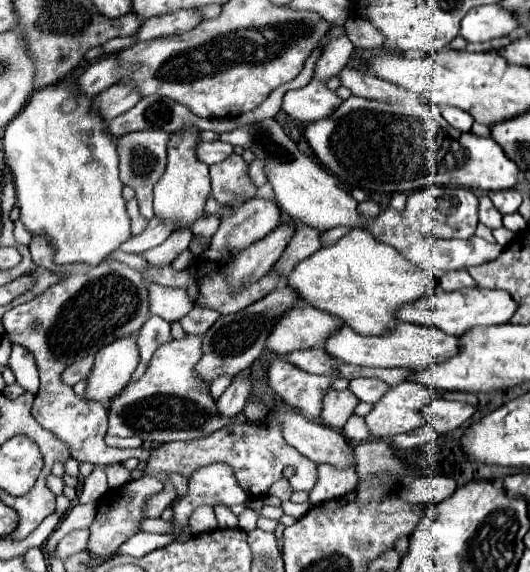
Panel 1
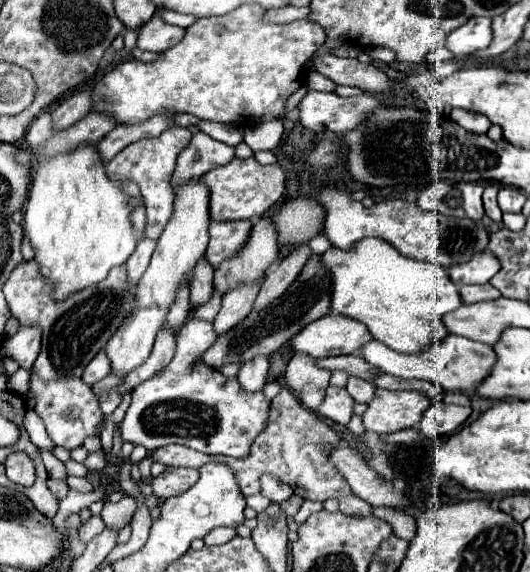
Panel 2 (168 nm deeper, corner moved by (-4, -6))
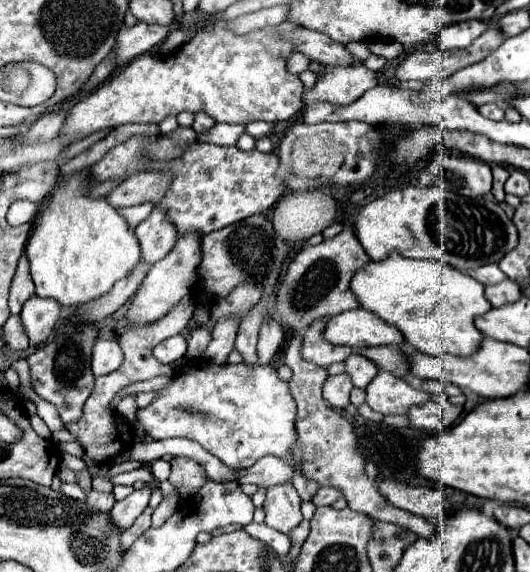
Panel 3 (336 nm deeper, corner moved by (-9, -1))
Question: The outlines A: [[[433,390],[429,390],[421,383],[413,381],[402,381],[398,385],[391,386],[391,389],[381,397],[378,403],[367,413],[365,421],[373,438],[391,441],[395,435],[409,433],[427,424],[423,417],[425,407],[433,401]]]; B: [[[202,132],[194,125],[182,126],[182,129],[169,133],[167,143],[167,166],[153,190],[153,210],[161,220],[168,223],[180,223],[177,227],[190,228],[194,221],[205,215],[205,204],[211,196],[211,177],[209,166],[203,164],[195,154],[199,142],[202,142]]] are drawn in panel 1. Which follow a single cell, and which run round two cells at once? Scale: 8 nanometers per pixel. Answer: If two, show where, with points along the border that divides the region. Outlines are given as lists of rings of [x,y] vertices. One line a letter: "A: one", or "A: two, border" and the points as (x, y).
A: one
B: one

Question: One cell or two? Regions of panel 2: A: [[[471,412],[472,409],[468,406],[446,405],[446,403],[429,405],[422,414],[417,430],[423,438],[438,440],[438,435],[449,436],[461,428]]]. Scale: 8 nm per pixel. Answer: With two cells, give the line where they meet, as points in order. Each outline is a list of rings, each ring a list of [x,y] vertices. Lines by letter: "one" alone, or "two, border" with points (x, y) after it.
A: one

